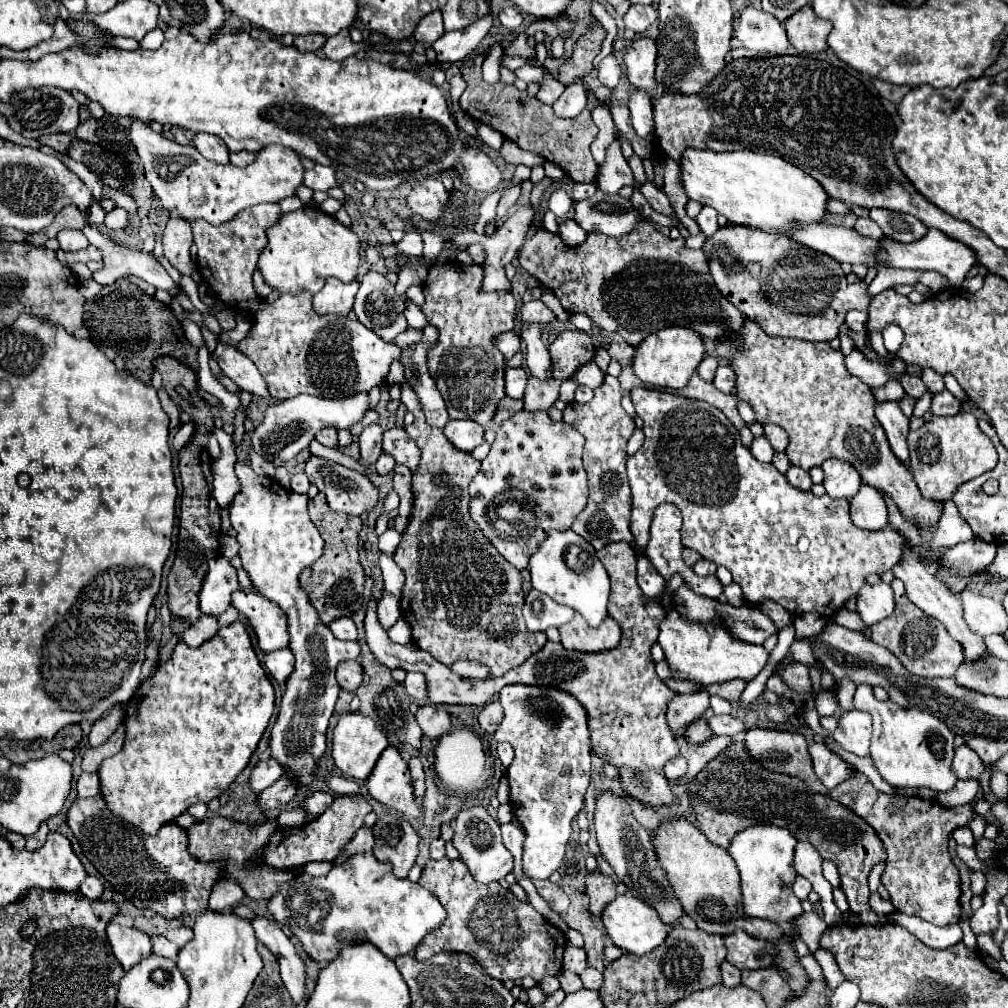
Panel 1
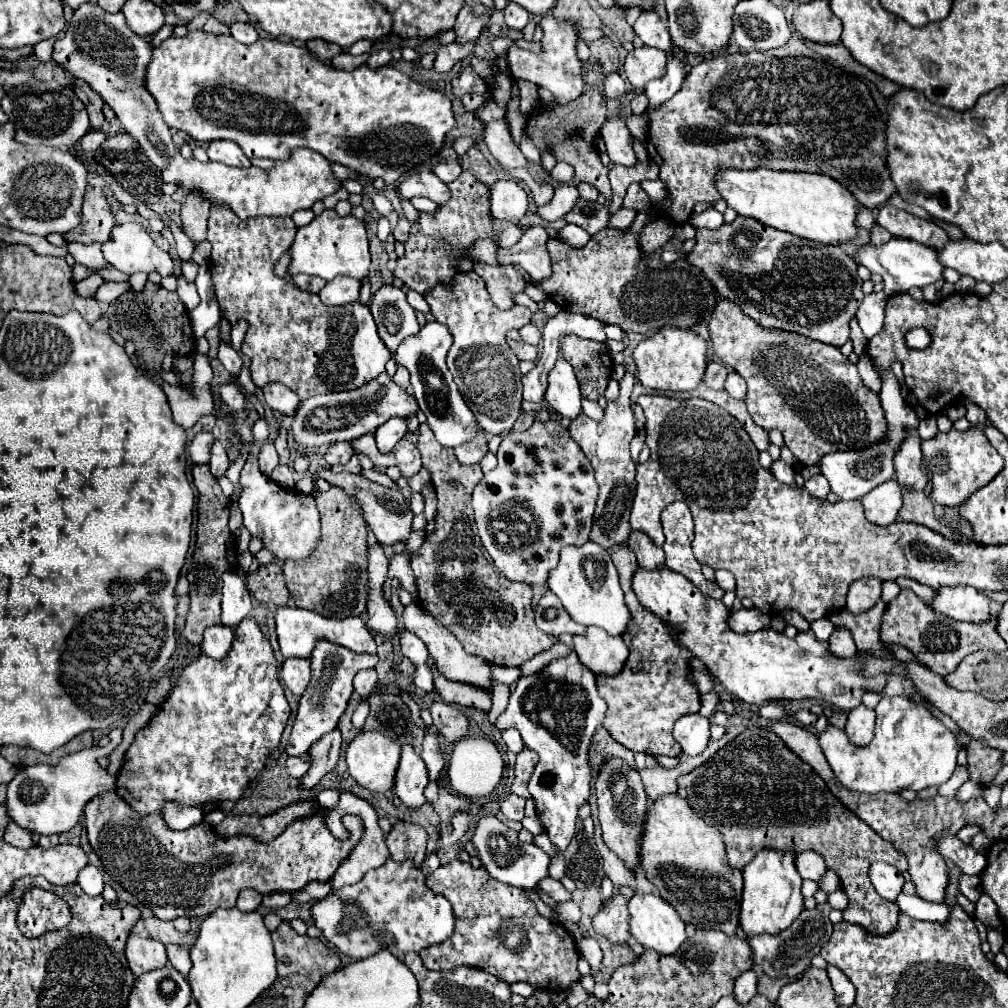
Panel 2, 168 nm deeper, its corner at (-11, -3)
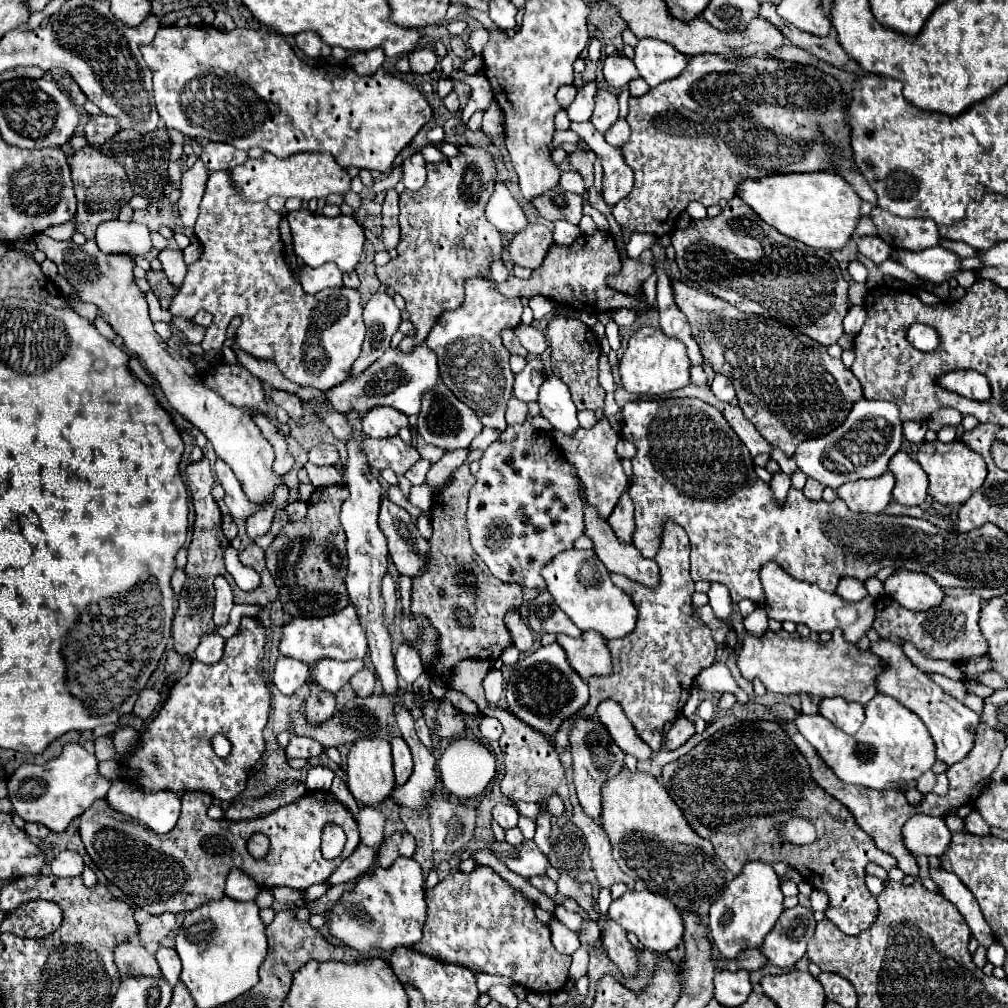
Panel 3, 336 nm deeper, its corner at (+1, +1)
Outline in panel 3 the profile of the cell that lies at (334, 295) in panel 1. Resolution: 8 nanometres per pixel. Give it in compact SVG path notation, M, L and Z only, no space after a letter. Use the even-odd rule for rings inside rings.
M334 262L322 264L320 268L308 268L306 264L302 264L298 268L298 274L300 274L300 284L304 292L308 294L316 294L324 288L342 286L342 272Z

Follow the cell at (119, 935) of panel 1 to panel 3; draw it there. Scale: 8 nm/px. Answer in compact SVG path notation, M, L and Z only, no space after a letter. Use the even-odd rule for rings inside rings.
M126 942L120 944L114 950L114 960L120 970L122 978L134 978L134 976L162 976L160 966L156 958L146 952L138 942Z

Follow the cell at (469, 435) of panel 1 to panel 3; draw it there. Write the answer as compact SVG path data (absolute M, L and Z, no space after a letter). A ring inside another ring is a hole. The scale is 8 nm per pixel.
M452 450L452 452L446 452L436 464L432 464L426 474L426 484L430 486L430 490L440 492L452 480L452 472L460 464L464 464L466 456L468 456L468 450Z

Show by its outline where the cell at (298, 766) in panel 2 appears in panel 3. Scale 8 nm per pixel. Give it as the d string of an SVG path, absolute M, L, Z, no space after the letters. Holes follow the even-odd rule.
M292 736L290 744L286 746L286 756L290 758L314 758L324 752L324 746L318 740L306 738L306 736Z

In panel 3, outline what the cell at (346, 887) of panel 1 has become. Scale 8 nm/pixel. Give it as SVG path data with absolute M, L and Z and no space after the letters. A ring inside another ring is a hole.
M400 856L400 860L396 860L388 870L376 868L374 874L364 876L354 890L344 894L330 910L328 928L332 936L354 950L394 950L398 946L412 946L420 942L424 920L426 900L422 868L414 858Z

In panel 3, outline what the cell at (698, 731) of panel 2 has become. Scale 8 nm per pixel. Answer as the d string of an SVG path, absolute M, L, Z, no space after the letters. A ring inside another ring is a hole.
M676 718L674 724L672 724L672 728L668 730L668 734L664 736L664 744L668 746L668 750L676 750L690 736L694 736L694 724L688 718Z

